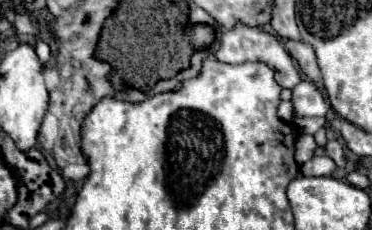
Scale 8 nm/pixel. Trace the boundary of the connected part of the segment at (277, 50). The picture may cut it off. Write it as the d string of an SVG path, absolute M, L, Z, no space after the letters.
M237 22L233 28L223 28L221 38L219 38L219 48L215 50L215 56L217 56L217 60L227 62L227 64L257 62L257 60L265 62L275 70L277 82L283 88L293 88L293 86L297 86L301 82L301 72L299 72L297 64L293 62L291 54L283 48L283 42L275 34L271 34L271 32L267 32L267 30L259 28L259 26L251 28L251 26L243 24L243 22Z

